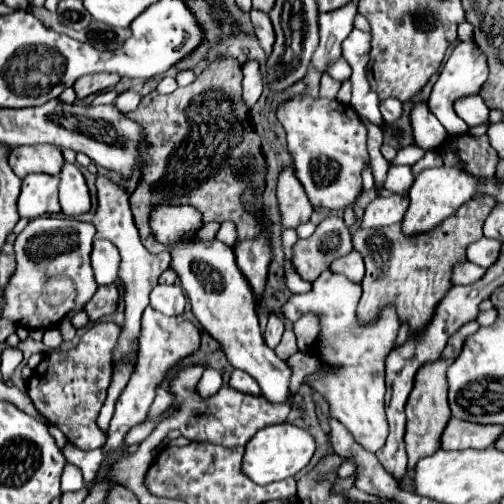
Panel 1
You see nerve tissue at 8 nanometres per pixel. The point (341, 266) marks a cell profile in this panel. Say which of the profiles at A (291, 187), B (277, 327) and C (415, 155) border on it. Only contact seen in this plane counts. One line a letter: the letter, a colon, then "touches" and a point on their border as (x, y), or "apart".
A: apart
B: apart
C: apart

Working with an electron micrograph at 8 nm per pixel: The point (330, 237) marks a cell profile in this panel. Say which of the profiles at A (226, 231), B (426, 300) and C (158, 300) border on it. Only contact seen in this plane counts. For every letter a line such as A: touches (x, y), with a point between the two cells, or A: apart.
A: apart
B: touches (351, 241)
C: apart

